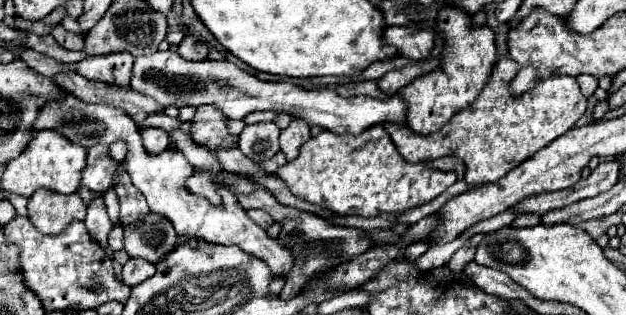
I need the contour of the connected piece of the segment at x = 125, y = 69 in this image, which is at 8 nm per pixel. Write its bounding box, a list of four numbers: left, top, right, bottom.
[75,52,133,86]

